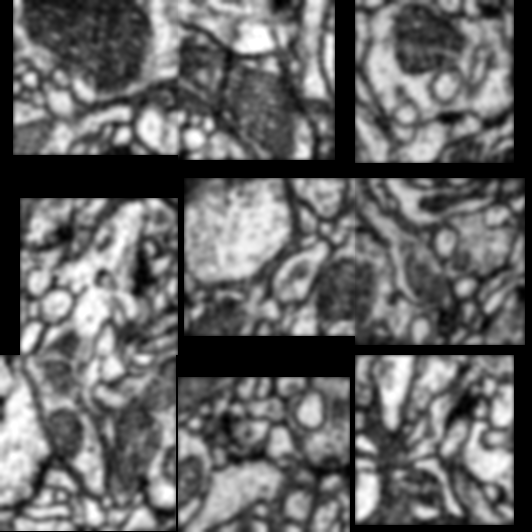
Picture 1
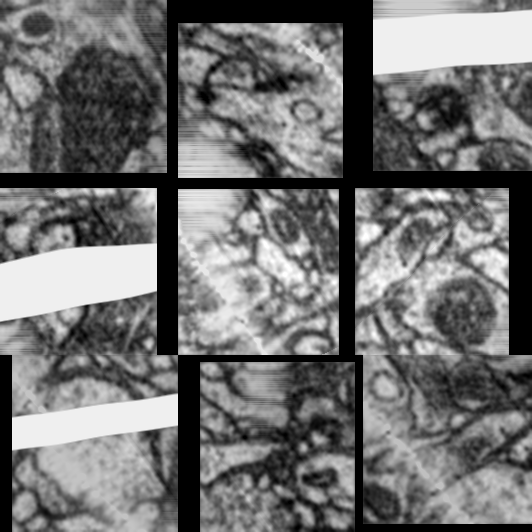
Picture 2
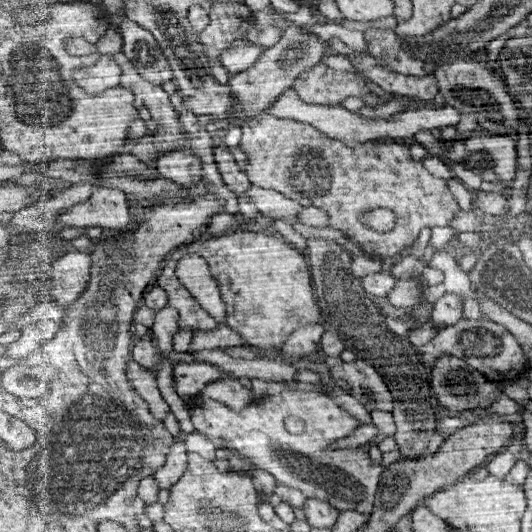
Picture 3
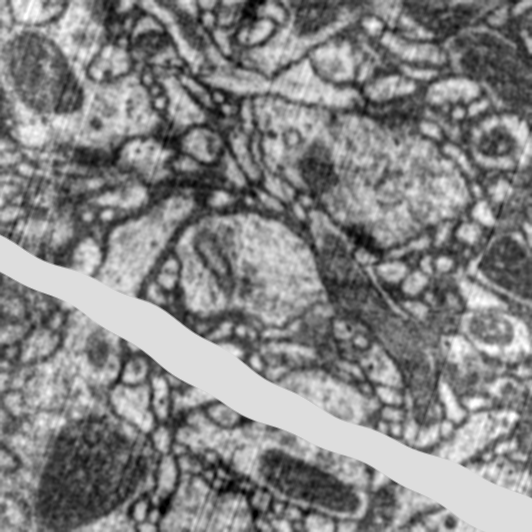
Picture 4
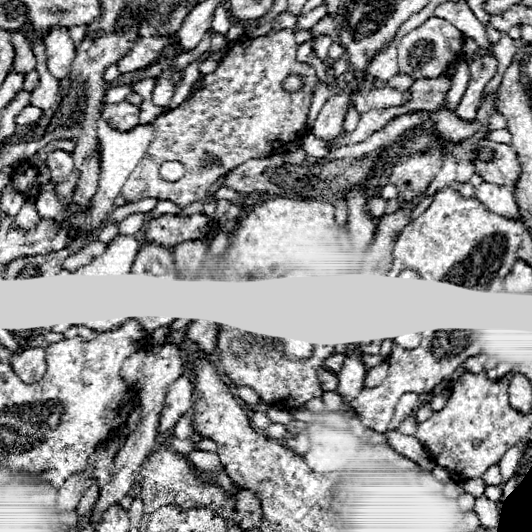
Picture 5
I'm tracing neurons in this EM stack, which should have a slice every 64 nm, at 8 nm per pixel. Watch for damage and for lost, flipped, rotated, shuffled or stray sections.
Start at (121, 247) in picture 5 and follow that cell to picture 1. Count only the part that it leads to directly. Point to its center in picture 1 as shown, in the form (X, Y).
(430, 137)

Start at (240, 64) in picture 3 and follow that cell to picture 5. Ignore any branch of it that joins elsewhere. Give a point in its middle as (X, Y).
(61, 164)

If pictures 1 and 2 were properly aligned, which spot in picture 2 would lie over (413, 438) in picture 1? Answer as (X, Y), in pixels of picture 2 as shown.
(269, 425)

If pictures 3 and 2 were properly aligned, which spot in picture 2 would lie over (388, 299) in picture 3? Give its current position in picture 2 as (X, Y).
(418, 123)

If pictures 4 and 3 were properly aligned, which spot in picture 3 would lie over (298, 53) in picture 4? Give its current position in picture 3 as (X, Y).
(286, 78)

